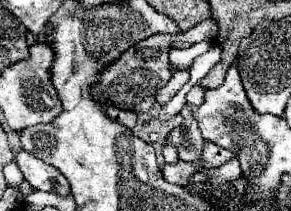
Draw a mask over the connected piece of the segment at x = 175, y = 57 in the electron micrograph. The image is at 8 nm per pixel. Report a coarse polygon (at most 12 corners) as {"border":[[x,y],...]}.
{"border":[[193,44],[185,50],[171,50],[169,60],[175,68],[189,68],[207,44]]}

